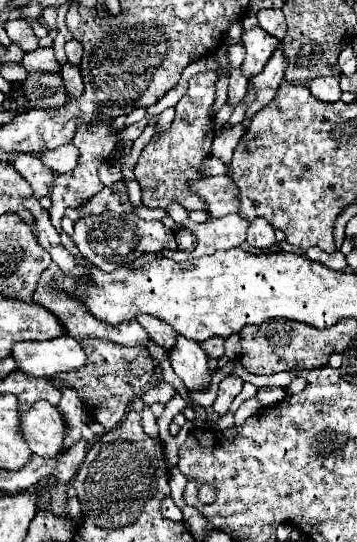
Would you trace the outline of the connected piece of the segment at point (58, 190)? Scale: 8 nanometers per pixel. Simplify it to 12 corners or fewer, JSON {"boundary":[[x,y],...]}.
{"boundary":[[112,123],[84,125],[72,143],[78,167],[58,175],[50,221],[102,191],[98,167],[116,147]]}

